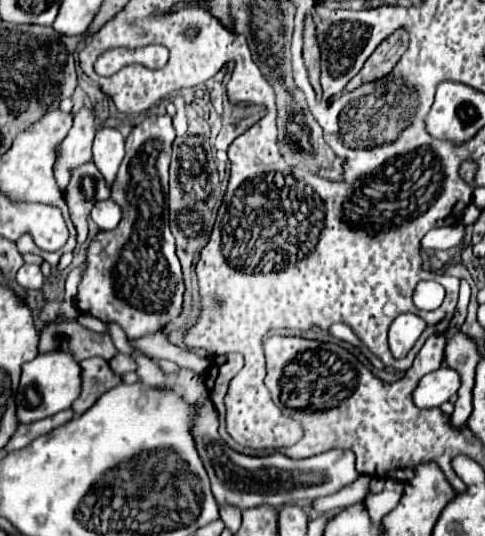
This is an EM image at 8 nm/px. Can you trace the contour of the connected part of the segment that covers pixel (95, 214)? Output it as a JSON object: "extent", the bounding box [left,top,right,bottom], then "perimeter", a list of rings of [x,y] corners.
{"extent":[91,199,121,231],"perimeter":[[[107,199],[107,201],[99,201],[93,211],[91,211],[91,219],[95,221],[95,225],[101,229],[101,231],[111,231],[119,225],[121,221],[121,209],[119,205],[115,205],[113,199]]]}

